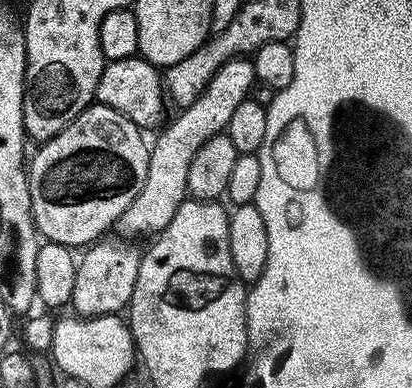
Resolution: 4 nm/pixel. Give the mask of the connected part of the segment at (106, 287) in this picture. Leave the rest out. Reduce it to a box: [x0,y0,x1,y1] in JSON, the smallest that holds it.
[69,236,141,318]

